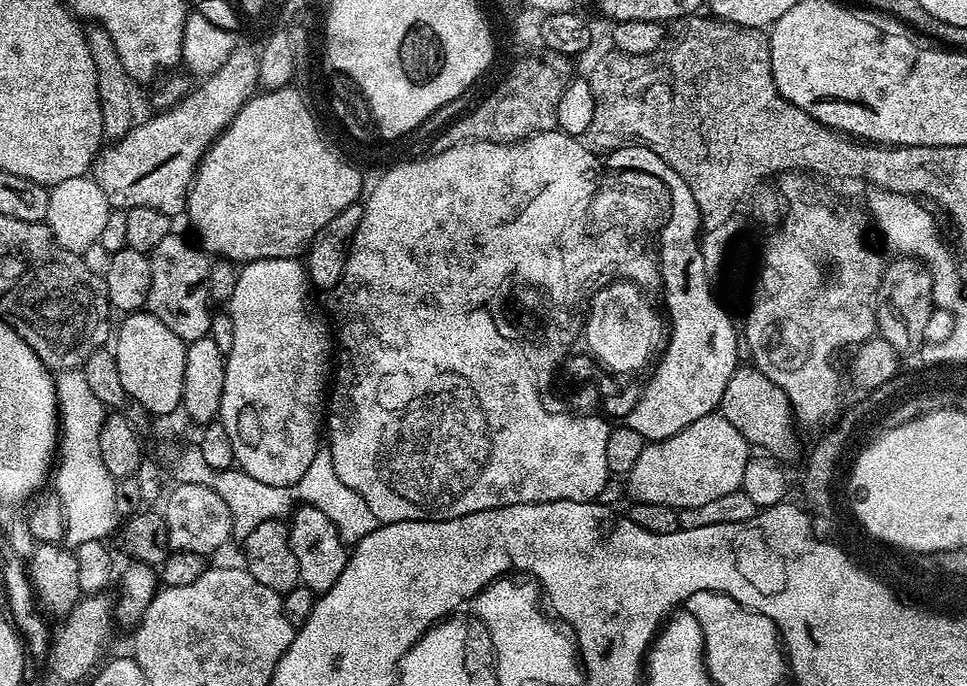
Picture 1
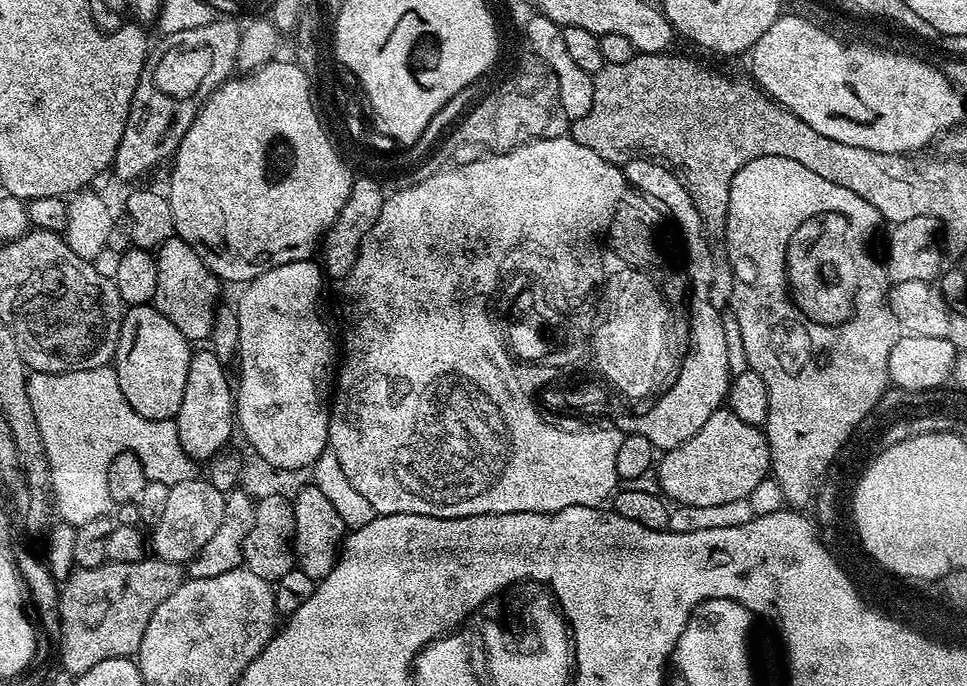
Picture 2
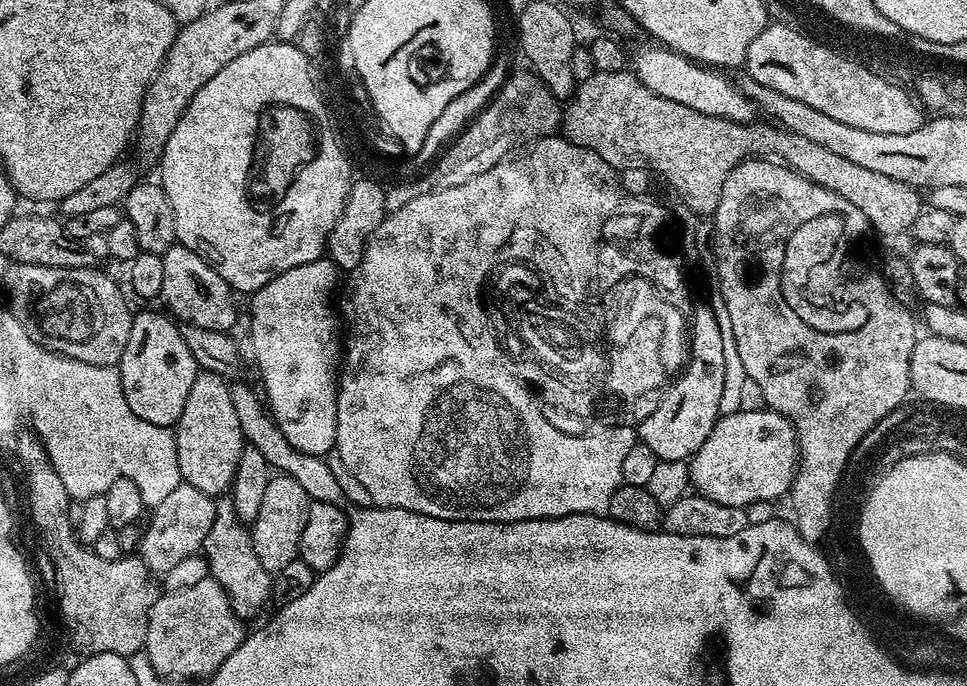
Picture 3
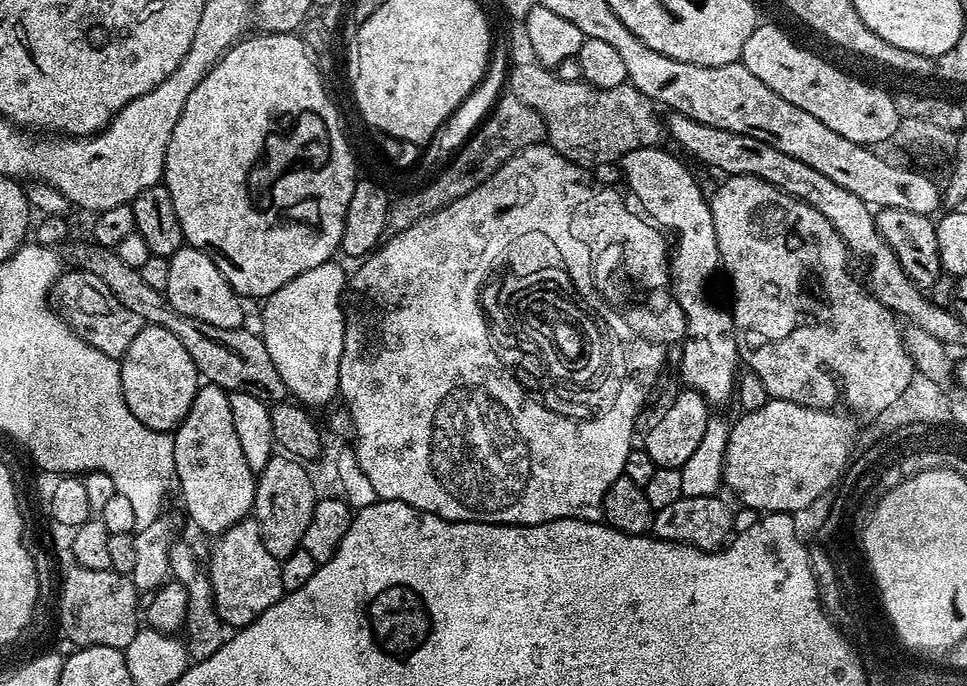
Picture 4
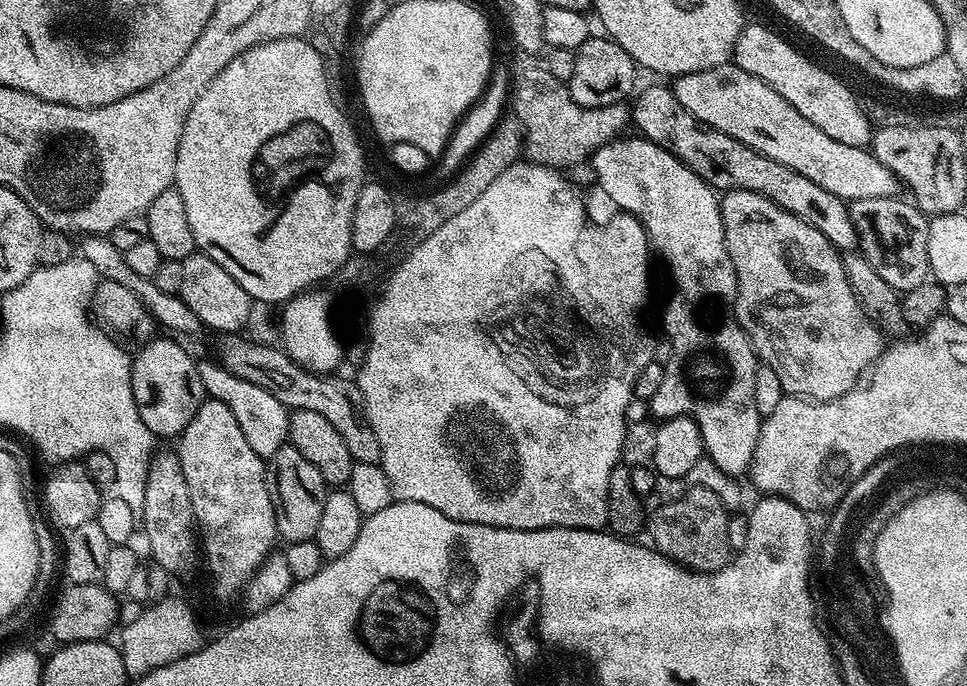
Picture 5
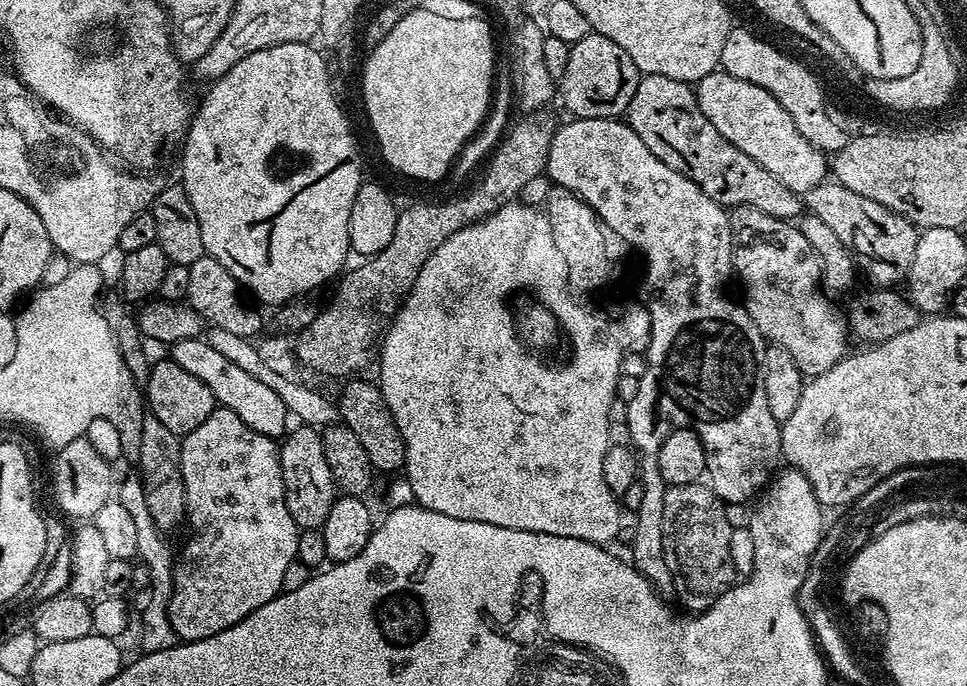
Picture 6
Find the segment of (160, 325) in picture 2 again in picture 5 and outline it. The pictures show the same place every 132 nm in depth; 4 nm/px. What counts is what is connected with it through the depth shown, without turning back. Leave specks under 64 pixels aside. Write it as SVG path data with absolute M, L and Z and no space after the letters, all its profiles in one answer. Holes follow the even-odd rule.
M153 338L143 345L144 348L140 353L135 353L132 362L132 389L134 390L134 402L138 406L138 414L142 414L142 422L146 422L146 430L150 430L153 436L157 438L163 438L163 436L172 436L172 438L179 437L180 433L186 430L186 426L190 426L190 418L194 418L194 414L198 414L198 406L206 398L204 387L202 386L202 378L198 374L196 369L197 361L192 360L192 356L179 344L181 341L176 338L168 338L172 340L159 340L159 338Z

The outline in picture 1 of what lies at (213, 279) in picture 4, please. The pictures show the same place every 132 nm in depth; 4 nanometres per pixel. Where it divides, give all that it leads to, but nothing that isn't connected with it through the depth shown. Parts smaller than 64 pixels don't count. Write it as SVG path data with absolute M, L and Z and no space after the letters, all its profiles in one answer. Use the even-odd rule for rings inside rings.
M169 234L166 238L162 238L162 242L154 246L154 250L148 257L150 294L146 308L154 314L154 318L158 318L158 322L170 326L170 330L174 330L178 338L187 342L209 335L212 331L213 313L208 312L210 260L207 260L209 257L195 243L192 245L190 241L183 240L182 237L176 235Z

